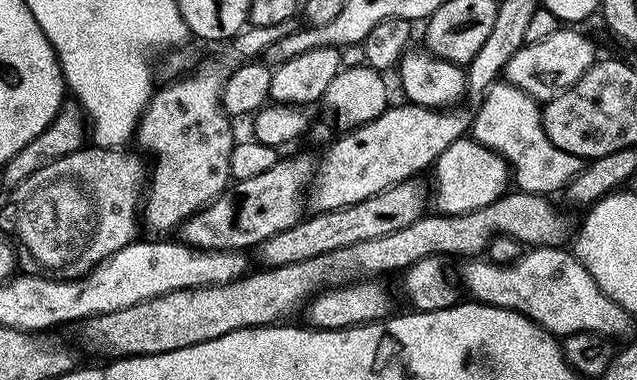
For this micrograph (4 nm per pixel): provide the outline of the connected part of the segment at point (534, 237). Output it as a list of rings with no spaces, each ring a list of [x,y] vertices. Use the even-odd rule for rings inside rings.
[[[509,191],[499,196],[490,206],[482,206],[473,212],[463,212],[460,216],[445,216],[443,214],[425,214],[402,230],[394,230],[394,234],[382,234],[382,238],[374,238],[366,242],[358,242],[354,246],[346,246],[334,250],[330,254],[318,254],[318,258],[306,258],[302,262],[294,262],[281,268],[259,270],[251,276],[245,274],[239,280],[231,280],[228,284],[210,284],[207,288],[183,288],[155,296],[149,300],[138,302],[134,306],[126,306],[122,310],[102,313],[101,316],[89,316],[83,325],[84,336],[92,343],[96,352],[101,352],[107,358],[123,358],[125,356],[153,356],[170,350],[182,350],[186,346],[194,346],[198,342],[210,342],[214,338],[222,338],[222,334],[230,334],[239,328],[262,328],[275,325],[283,316],[305,307],[308,301],[326,285],[332,286],[351,279],[354,274],[369,274],[376,276],[378,272],[396,272],[408,268],[418,262],[423,256],[460,256],[459,258],[476,258],[487,249],[492,237],[509,236],[521,246],[537,248],[555,248],[565,243],[564,239],[571,237],[574,224],[568,221],[564,212],[559,212],[547,195],[538,193]]]

